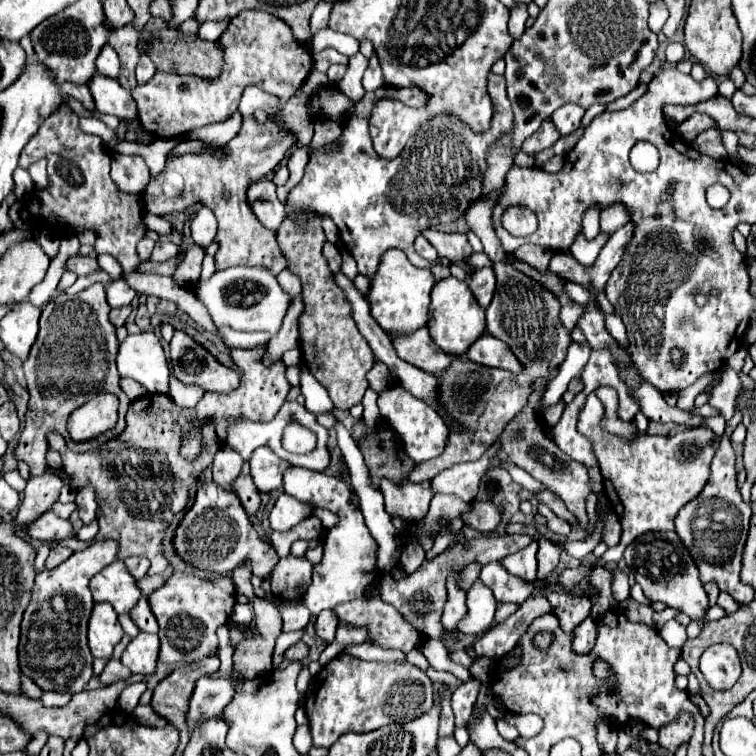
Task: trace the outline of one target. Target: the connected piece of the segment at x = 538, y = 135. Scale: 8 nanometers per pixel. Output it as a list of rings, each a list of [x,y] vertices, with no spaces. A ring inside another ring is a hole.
[[[544,120],[544,124],[524,142],[522,152],[526,152],[528,156],[534,156],[534,154],[538,154],[538,152],[544,150],[544,148],[554,146],[558,138],[560,138],[560,134],[556,132],[552,120]]]

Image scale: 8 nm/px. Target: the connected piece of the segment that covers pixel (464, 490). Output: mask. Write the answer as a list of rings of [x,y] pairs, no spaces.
[[[500,442],[492,444],[480,460],[468,462],[468,464],[456,464],[454,468],[440,472],[430,482],[432,494],[442,494],[442,492],[454,494],[454,496],[458,496],[470,504],[478,494],[478,484],[480,484],[480,478],[484,476],[484,472],[488,470],[490,458],[496,456],[498,448],[500,448]]]

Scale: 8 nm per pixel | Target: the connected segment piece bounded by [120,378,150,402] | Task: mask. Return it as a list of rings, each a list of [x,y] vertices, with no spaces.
[[[120,378],[120,388],[124,388],[124,394],[126,394],[132,402],[136,402],[140,396],[150,394],[142,384],[136,384],[134,380],[128,380],[128,378]]]

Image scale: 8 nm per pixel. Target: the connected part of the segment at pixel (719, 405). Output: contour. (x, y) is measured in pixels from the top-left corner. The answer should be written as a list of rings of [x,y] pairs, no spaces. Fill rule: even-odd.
[[[738,348],[736,354],[726,362],[726,372],[722,376],[722,382],[712,390],[709,404],[719,411],[723,411],[723,417],[730,420],[734,416],[734,406],[736,406],[736,394],[740,392],[742,384],[738,380],[738,372],[744,364],[744,348]]]

